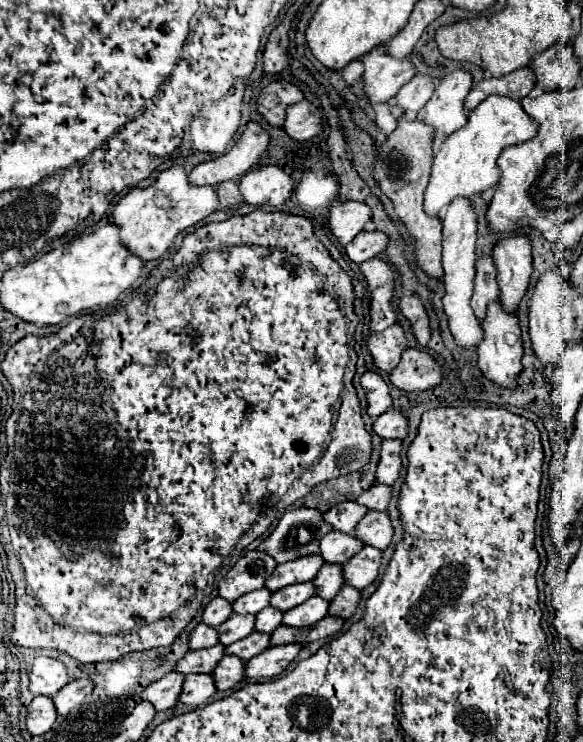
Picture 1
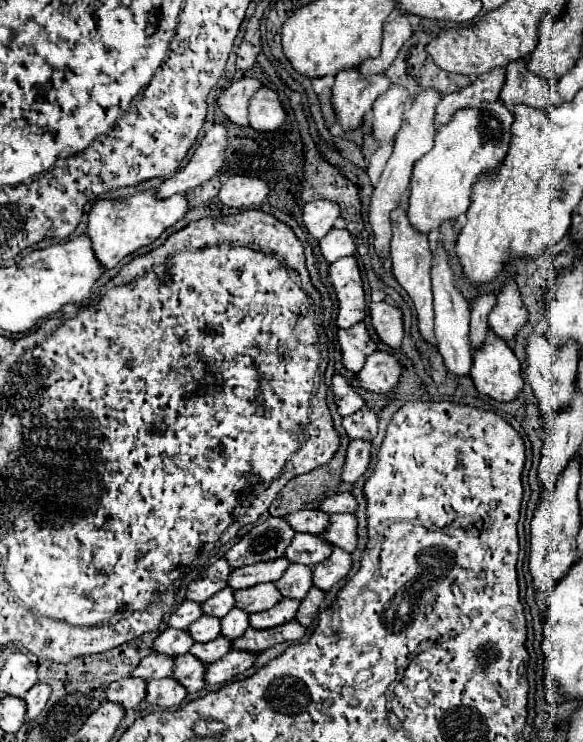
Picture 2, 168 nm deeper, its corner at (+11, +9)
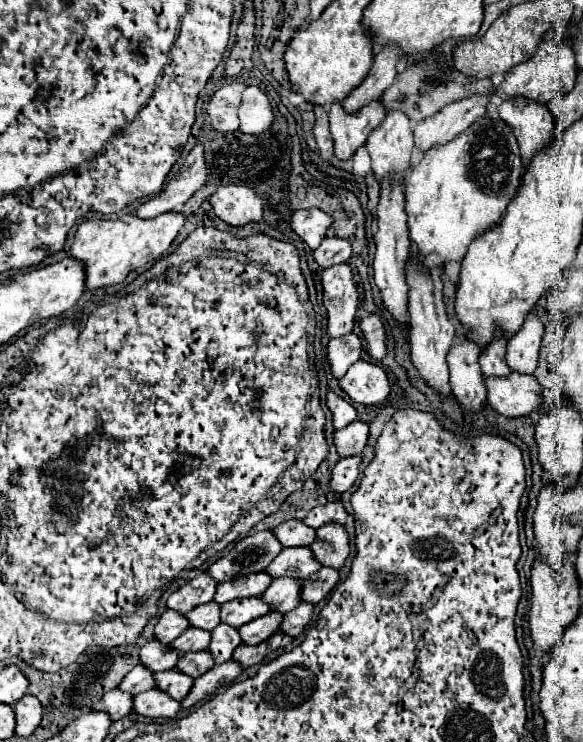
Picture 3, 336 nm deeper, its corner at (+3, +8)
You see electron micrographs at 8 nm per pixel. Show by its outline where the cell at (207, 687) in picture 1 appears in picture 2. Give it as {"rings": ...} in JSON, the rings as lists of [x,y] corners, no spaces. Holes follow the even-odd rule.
{"rings":[[[173,677],[147,681],[145,701],[151,705],[159,705],[163,709],[175,709],[183,703],[185,697],[187,697],[185,689],[181,689],[181,685],[177,685],[177,681],[173,681]]]}

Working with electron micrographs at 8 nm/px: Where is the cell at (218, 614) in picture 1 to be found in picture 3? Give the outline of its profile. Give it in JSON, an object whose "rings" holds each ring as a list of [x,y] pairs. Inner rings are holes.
{"rings":[[[167,610],[165,614],[161,614],[159,624],[155,626],[155,636],[161,642],[173,642],[187,628],[189,628],[189,620],[185,616],[177,614],[177,610]]]}

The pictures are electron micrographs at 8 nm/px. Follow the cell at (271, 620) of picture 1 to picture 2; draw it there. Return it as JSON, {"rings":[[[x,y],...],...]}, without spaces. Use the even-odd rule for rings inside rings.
{"rings":[[[231,609],[221,619],[221,635],[227,637],[229,641],[241,637],[247,627],[249,627],[249,613],[241,613],[241,609]]]}

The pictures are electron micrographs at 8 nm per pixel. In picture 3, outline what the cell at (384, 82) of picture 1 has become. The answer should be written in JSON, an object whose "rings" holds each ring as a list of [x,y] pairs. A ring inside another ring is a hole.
{"rings":[[[373,100],[359,112],[347,112],[341,102],[333,102],[329,118],[331,136],[335,138],[335,154],[341,160],[347,160],[367,142],[369,132],[381,124],[385,118],[385,106],[381,106],[381,100]]]}

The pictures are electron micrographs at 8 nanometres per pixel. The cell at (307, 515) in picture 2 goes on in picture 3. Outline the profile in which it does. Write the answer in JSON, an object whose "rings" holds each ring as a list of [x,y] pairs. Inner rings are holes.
{"rings":[[[287,520],[281,522],[275,530],[275,536],[279,538],[279,542],[283,546],[309,546],[313,544],[313,538],[317,538],[317,530],[313,530],[311,526],[305,526],[303,520]]]}

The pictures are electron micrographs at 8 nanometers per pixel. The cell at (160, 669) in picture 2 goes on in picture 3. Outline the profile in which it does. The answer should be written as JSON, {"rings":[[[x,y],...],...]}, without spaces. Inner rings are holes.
{"rings":[[[141,664],[135,666],[119,684],[121,690],[129,690],[129,694],[139,694],[153,688],[153,670],[145,670]]]}

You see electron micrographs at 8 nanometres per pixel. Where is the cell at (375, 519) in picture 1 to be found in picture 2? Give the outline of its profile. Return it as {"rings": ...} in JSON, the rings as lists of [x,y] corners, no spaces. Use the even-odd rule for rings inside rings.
{"rings":[[[335,513],[329,517],[329,525],[321,539],[333,547],[339,547],[347,553],[355,551],[357,547],[357,519],[349,513]]]}

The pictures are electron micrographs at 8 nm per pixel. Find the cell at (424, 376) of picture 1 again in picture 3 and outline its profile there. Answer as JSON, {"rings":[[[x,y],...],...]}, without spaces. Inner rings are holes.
{"rings":[[[367,360],[355,362],[339,380],[339,386],[351,396],[353,402],[359,404],[377,404],[385,400],[391,392],[387,372],[379,364]]]}

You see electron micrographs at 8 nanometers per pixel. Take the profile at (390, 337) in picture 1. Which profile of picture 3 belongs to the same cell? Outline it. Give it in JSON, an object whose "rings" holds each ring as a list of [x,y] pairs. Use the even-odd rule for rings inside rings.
{"rings":[[[345,334],[341,338],[331,338],[327,346],[327,356],[331,364],[331,372],[335,378],[343,378],[349,370],[349,366],[357,360],[361,360],[365,348],[359,336]]]}

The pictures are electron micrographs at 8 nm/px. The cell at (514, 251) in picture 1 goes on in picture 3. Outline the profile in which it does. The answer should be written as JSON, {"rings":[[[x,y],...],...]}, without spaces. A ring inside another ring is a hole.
{"rings":[[[533,312],[525,318],[521,330],[517,330],[517,334],[513,334],[513,338],[509,338],[507,342],[505,360],[509,368],[531,374],[537,366],[541,336],[543,336],[543,324]]]}

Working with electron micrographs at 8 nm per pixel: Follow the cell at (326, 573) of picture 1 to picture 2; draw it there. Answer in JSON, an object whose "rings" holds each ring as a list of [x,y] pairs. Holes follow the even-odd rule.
{"rings":[[[289,565],[275,585],[285,599],[301,601],[311,589],[311,569],[307,565]]]}

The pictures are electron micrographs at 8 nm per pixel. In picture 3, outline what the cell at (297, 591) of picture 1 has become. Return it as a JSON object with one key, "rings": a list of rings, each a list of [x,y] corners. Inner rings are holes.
{"rings":[[[261,596],[253,598],[237,598],[233,602],[221,604],[221,622],[231,626],[243,626],[255,618],[261,618],[269,612],[269,604]]]}

